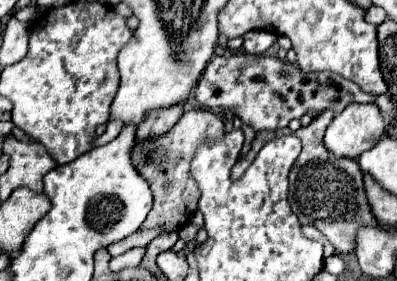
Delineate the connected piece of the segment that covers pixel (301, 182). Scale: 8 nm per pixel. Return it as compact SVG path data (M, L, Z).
M328 110L316 116L306 128L296 130L296 136L302 140L304 148L290 172L290 204L292 212L300 218L300 224L316 226L336 248L336 252L344 254L354 248L356 228L376 222L372 220L368 200L364 200L364 184L358 164L350 158L338 160L336 156L330 156L330 152L326 152L324 148L322 138L332 118L334 112Z

